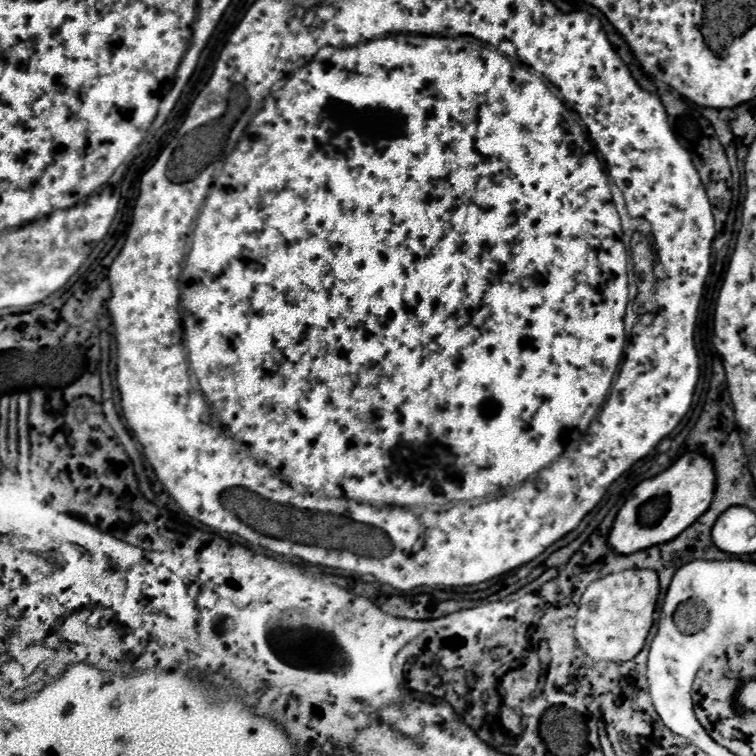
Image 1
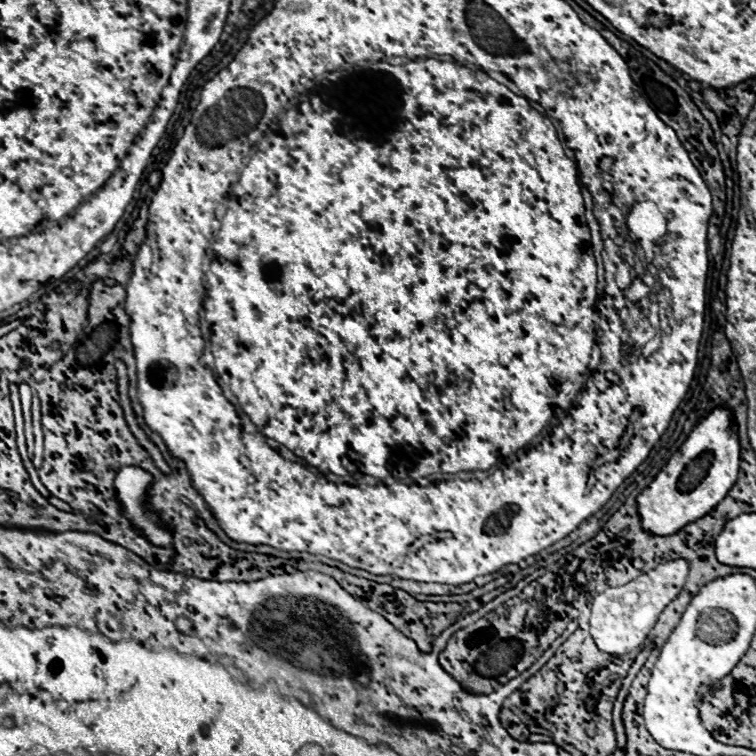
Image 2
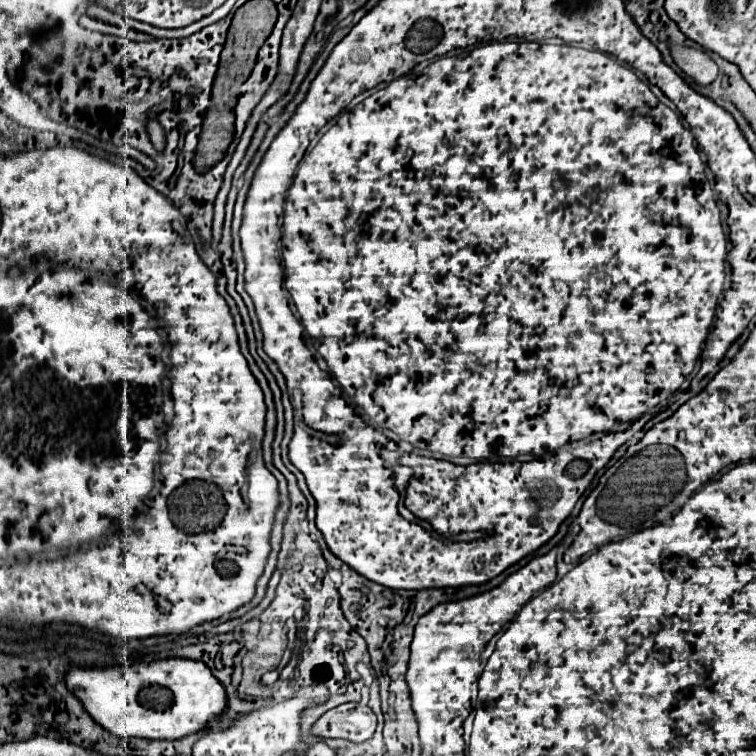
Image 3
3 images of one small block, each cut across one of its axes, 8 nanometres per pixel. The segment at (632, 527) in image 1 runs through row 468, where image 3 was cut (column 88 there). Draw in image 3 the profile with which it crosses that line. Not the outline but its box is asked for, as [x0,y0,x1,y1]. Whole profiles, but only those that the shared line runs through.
[64,658,226,740]

